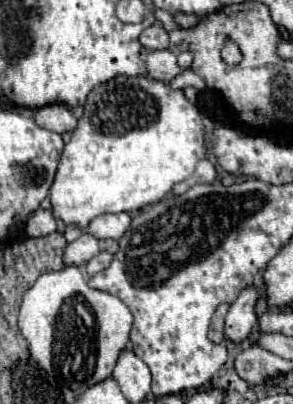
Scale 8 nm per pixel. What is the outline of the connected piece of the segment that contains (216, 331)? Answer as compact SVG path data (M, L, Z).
M220 304L216 308L216 314L212 316L212 322L210 322L210 332L208 332L208 338L212 342L222 342L224 340L224 316L228 312L228 304Z

